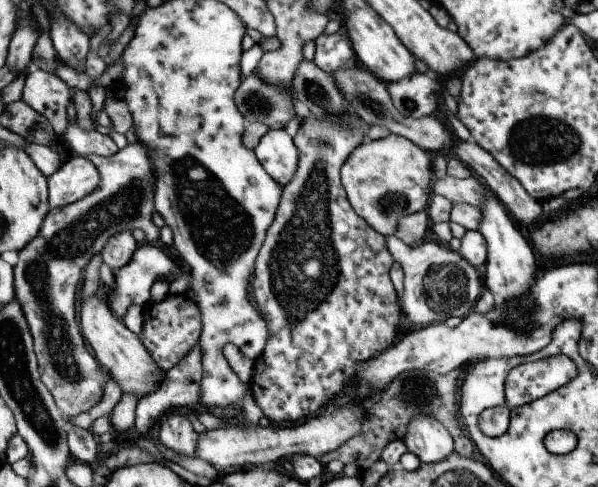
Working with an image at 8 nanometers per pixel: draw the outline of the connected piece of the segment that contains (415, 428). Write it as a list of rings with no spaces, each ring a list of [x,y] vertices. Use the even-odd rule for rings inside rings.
[[[429,414],[417,416],[412,422],[406,422],[402,438],[410,452],[424,464],[444,461],[456,453],[456,441],[446,426]]]

